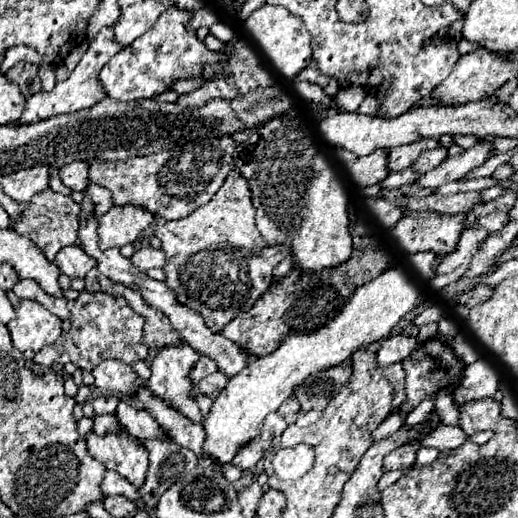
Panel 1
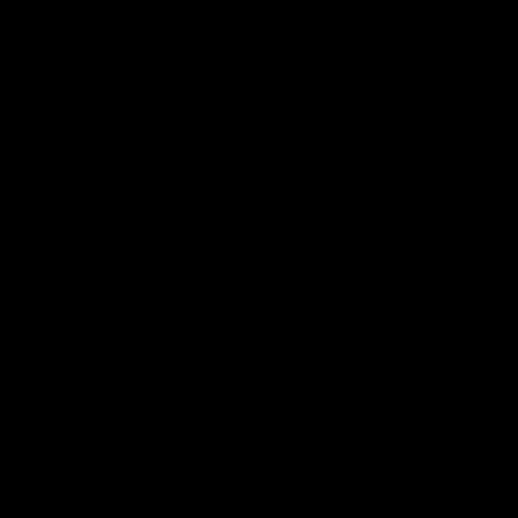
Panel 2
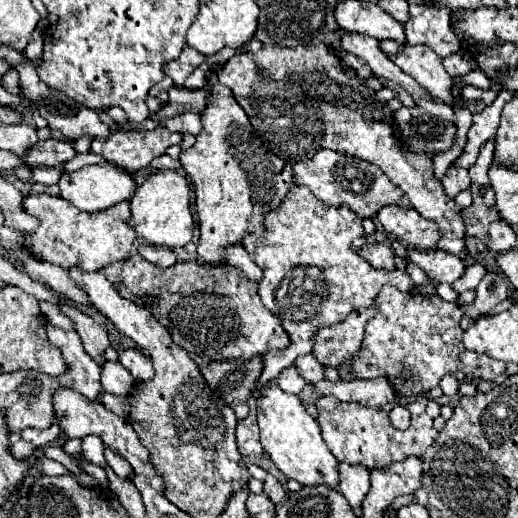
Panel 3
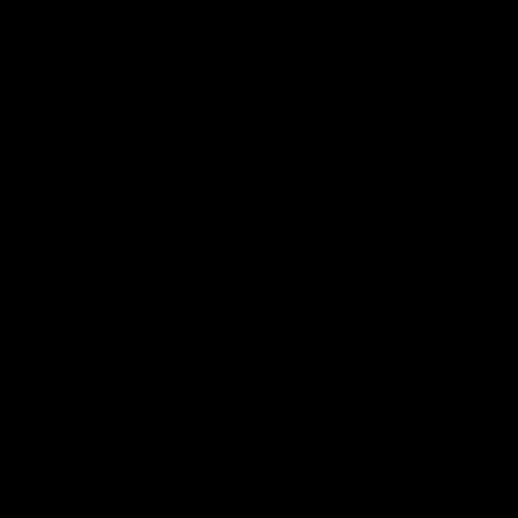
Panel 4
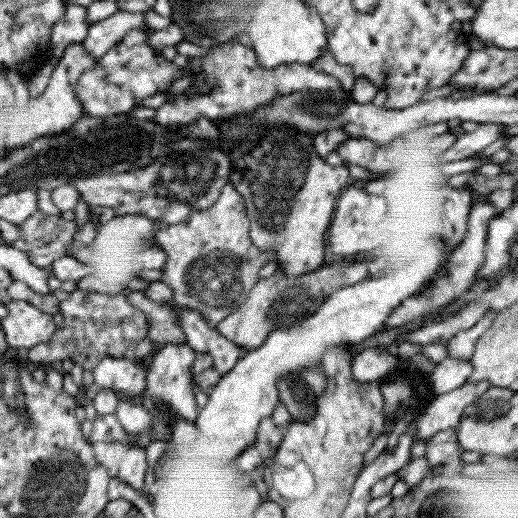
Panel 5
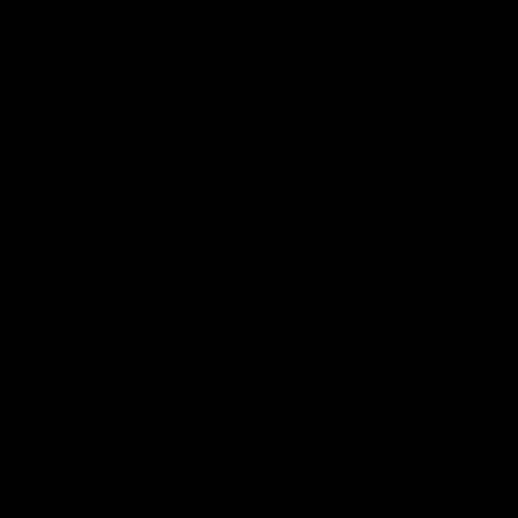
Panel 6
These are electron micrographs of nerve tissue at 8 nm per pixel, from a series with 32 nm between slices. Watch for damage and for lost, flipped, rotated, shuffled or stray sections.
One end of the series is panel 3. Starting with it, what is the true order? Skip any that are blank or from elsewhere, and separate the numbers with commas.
3, 5, 1

